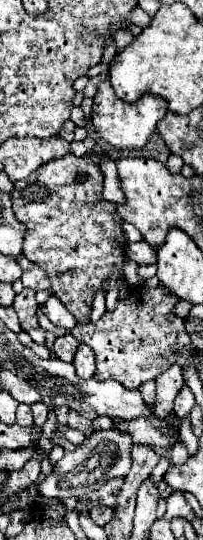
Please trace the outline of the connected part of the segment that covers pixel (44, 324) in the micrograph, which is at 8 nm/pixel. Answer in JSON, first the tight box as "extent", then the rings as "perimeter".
{"extent":[38,309,68,336],"perimeter":[[[38,309],[38,322],[40,323],[40,326],[48,332],[52,332],[54,333],[56,336],[60,336],[63,335],[65,333],[68,332],[68,330],[61,328],[61,327],[57,327],[55,325],[53,325],[48,319],[47,317],[43,314],[43,312],[41,311],[41,309]]]}

